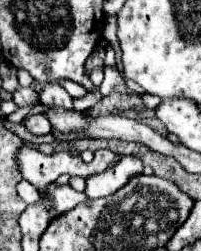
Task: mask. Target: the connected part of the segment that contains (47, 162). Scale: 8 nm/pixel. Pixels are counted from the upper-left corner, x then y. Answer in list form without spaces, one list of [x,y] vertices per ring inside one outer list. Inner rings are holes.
[[[23,146],[23,150],[19,150],[17,162],[19,162],[19,170],[21,170],[23,178],[39,190],[39,194],[45,198],[45,204],[50,206],[47,186],[53,184],[61,174],[89,178],[93,174],[103,172],[111,164],[113,158],[115,158],[115,154],[111,150],[97,150],[93,162],[85,164],[81,160],[81,156],[71,154],[67,150],[47,156],[47,154],[41,154],[41,152],[33,150],[33,148]]]

